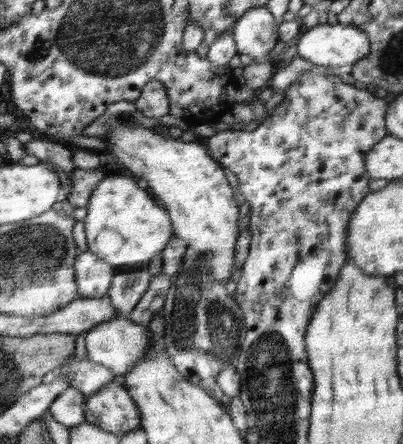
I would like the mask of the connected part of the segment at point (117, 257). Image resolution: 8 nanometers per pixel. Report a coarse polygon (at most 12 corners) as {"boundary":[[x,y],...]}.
{"boundary":[[126,173],[105,175],[82,221],[118,270],[161,253],[172,222]]}

